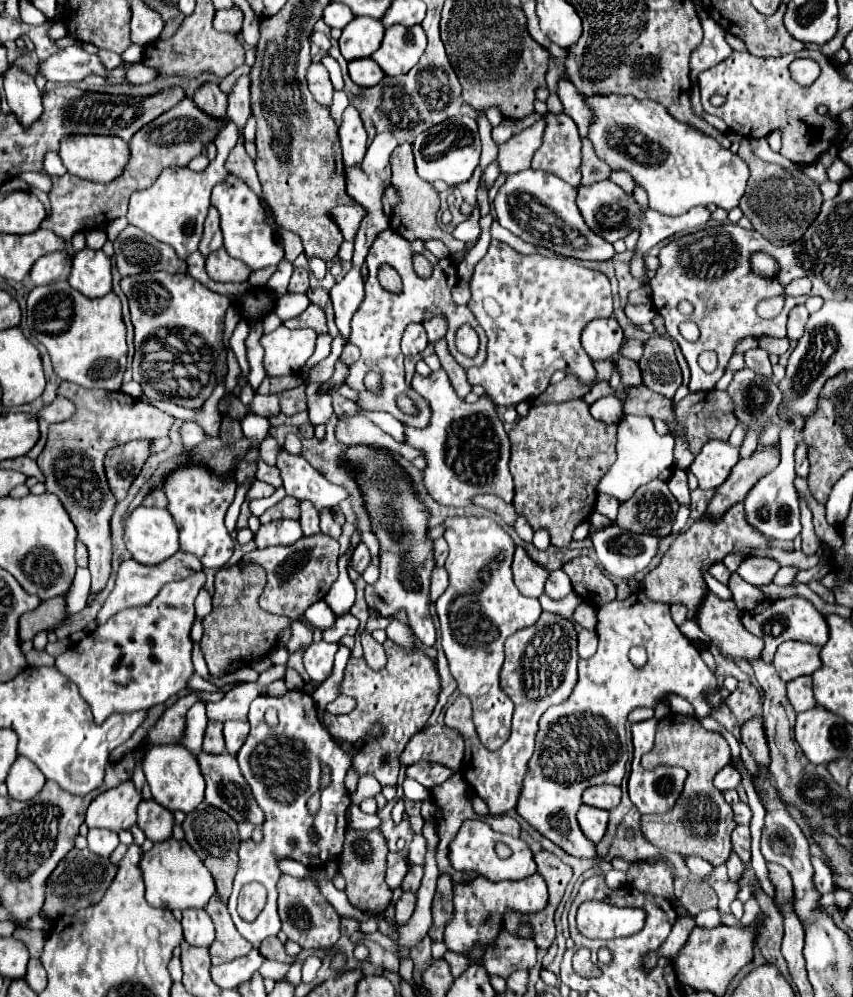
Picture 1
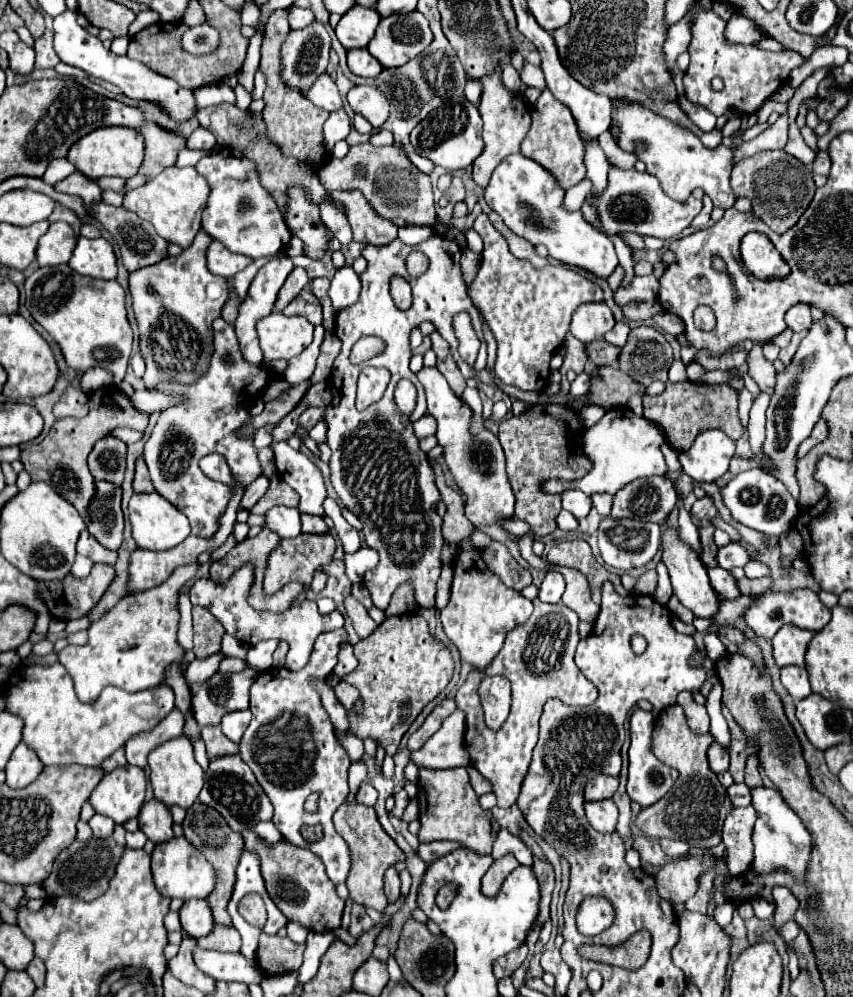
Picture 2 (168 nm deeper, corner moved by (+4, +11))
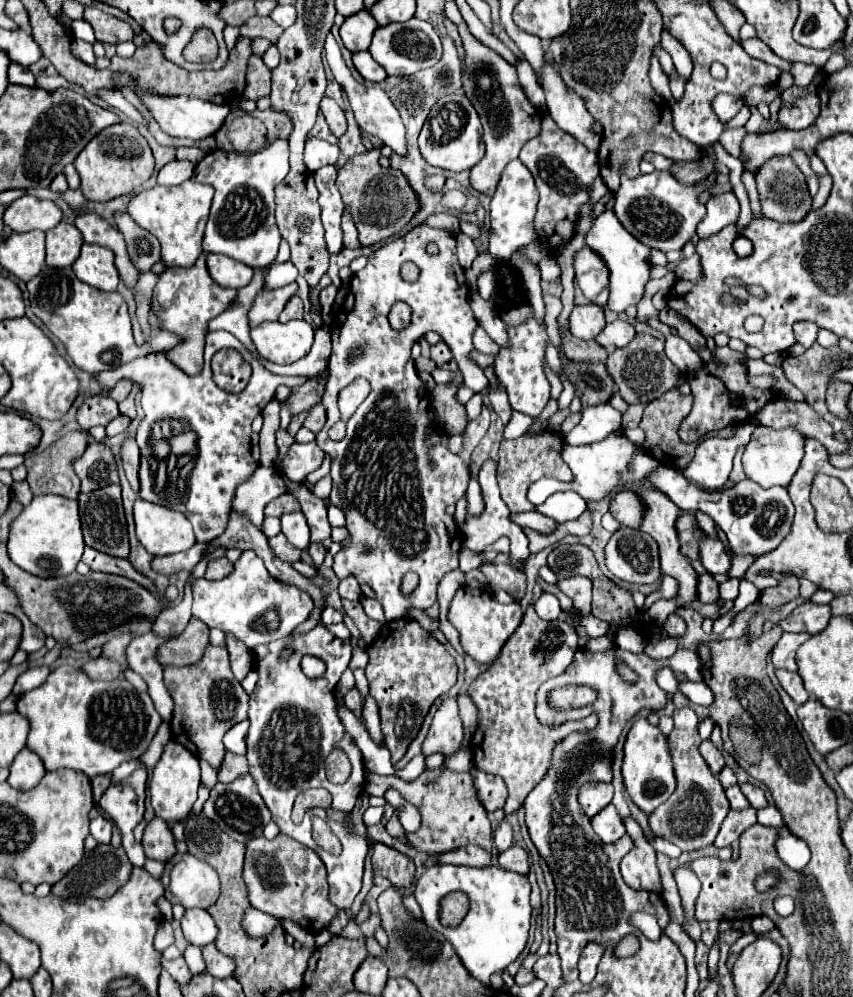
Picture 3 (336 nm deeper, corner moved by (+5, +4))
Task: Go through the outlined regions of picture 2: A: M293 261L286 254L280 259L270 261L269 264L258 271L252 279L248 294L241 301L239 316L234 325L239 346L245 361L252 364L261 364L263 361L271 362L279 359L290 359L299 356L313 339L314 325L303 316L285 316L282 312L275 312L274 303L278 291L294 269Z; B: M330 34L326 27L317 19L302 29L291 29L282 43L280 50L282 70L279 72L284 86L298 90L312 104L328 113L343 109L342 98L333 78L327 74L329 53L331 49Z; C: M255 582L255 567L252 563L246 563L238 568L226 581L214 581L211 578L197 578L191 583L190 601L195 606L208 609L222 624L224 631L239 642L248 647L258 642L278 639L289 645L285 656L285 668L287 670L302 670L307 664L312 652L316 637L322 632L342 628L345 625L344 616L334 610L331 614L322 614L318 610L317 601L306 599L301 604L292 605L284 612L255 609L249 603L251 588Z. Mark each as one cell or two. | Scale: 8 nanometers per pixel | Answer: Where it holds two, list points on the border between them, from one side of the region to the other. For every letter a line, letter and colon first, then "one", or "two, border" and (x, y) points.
A: two, border (273, 311), (265, 315), (255, 325), (255, 332), (263, 360)
B: two, border (325, 73), (322, 73), (311, 84), (306, 91), (307, 96)
C: one

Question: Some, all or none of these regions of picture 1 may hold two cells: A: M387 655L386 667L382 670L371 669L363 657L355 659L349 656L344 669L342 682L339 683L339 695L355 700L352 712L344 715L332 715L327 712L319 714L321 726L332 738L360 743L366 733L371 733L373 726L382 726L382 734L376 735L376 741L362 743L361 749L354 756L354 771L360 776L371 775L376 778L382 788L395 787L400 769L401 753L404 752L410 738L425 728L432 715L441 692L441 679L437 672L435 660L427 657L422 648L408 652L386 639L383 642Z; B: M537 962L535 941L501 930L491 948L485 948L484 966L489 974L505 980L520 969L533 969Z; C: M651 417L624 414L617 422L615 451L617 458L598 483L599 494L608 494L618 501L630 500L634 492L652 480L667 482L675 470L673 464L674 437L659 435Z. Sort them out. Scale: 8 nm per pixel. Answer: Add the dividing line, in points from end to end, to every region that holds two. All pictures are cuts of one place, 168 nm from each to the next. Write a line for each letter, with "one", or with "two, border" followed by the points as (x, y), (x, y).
A: one
B: one
C: one

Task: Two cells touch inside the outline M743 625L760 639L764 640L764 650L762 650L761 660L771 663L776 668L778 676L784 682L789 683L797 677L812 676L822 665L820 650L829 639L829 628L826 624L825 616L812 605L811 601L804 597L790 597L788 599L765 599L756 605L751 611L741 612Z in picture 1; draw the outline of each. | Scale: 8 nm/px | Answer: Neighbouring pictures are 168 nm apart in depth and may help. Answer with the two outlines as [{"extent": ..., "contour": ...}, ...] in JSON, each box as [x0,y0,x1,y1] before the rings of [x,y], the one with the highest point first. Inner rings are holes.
[{"extent":[741,596,829,664],"contour":[[[801,596],[775,601],[765,599],[751,611],[741,612],[741,620],[750,633],[764,640],[761,660],[765,661],[765,663],[773,664],[778,646],[788,640],[811,643],[822,648],[829,639],[829,628],[825,616],[812,605],[810,600]]]},{"extent":[773,640,822,684],"contour":[[[788,640],[778,646],[773,666],[786,684],[797,677],[812,676],[822,665],[820,650],[811,643]]]}]

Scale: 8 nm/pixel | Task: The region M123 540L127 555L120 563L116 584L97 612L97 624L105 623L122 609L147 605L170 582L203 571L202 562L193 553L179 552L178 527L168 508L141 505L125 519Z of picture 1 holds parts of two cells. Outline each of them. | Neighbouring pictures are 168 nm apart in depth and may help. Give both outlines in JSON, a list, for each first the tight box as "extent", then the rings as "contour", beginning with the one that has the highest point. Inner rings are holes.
[{"extent":[123,505,179,565],"contour":[[[141,505],[125,519],[123,540],[127,555],[142,565],[157,565],[179,552],[178,527],[168,508],[144,507]]]},{"extent":[95,552,202,624],"contour":[[[176,552],[173,556],[168,557],[168,559],[157,565],[142,565],[142,563],[138,563],[138,561],[134,561],[128,556],[124,557],[118,568],[115,579],[116,584],[113,585],[112,593],[108,595],[108,598],[105,599],[106,601],[103,602],[97,612],[97,617],[95,618],[97,624],[105,623],[109,617],[113,617],[114,614],[122,609],[147,605],[165,585],[185,579],[191,573],[202,572],[202,568],[200,559],[193,553],[186,552]]]}]

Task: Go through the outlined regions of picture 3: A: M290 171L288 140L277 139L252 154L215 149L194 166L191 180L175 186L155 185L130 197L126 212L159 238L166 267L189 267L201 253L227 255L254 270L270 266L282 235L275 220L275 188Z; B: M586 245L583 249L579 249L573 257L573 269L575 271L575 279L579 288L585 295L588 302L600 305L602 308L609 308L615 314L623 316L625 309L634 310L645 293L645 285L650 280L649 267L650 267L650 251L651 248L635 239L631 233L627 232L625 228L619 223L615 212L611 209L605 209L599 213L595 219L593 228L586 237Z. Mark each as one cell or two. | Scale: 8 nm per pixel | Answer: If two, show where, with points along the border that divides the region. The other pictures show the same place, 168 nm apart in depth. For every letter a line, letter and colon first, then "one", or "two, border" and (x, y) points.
A: two, border (191, 180), (208, 183), (213, 187), (209, 213), (201, 240), (203, 251)
B: two, border (587, 246), (590, 246), (602, 258), (608, 268), (609, 291), (605, 303), (606, 307)

